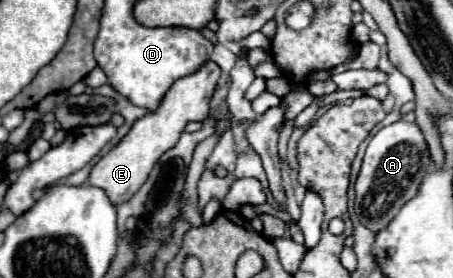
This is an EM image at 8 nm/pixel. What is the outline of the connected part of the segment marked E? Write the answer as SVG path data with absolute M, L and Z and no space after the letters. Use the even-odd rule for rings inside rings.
M206 61L196 73L190 73L174 81L174 85L160 101L160 107L150 115L144 115L144 119L138 119L128 131L128 135L94 165L88 183L104 189L114 205L128 201L142 187L150 169L160 159L160 155L178 143L184 125L188 121L204 121L208 117L212 91L216 89L218 77L220 77L220 67L214 61Z

